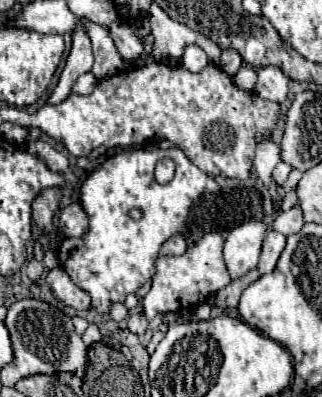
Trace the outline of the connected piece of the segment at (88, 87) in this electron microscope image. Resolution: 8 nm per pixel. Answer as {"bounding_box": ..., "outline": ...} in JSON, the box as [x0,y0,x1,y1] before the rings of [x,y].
{"bounding_box":[72,73,96,95],"outline":[[[84,73],[82,77],[78,77],[78,81],[74,83],[72,87],[72,93],[78,93],[78,95],[90,95],[94,91],[94,85],[96,85],[96,77],[92,73]]]}

